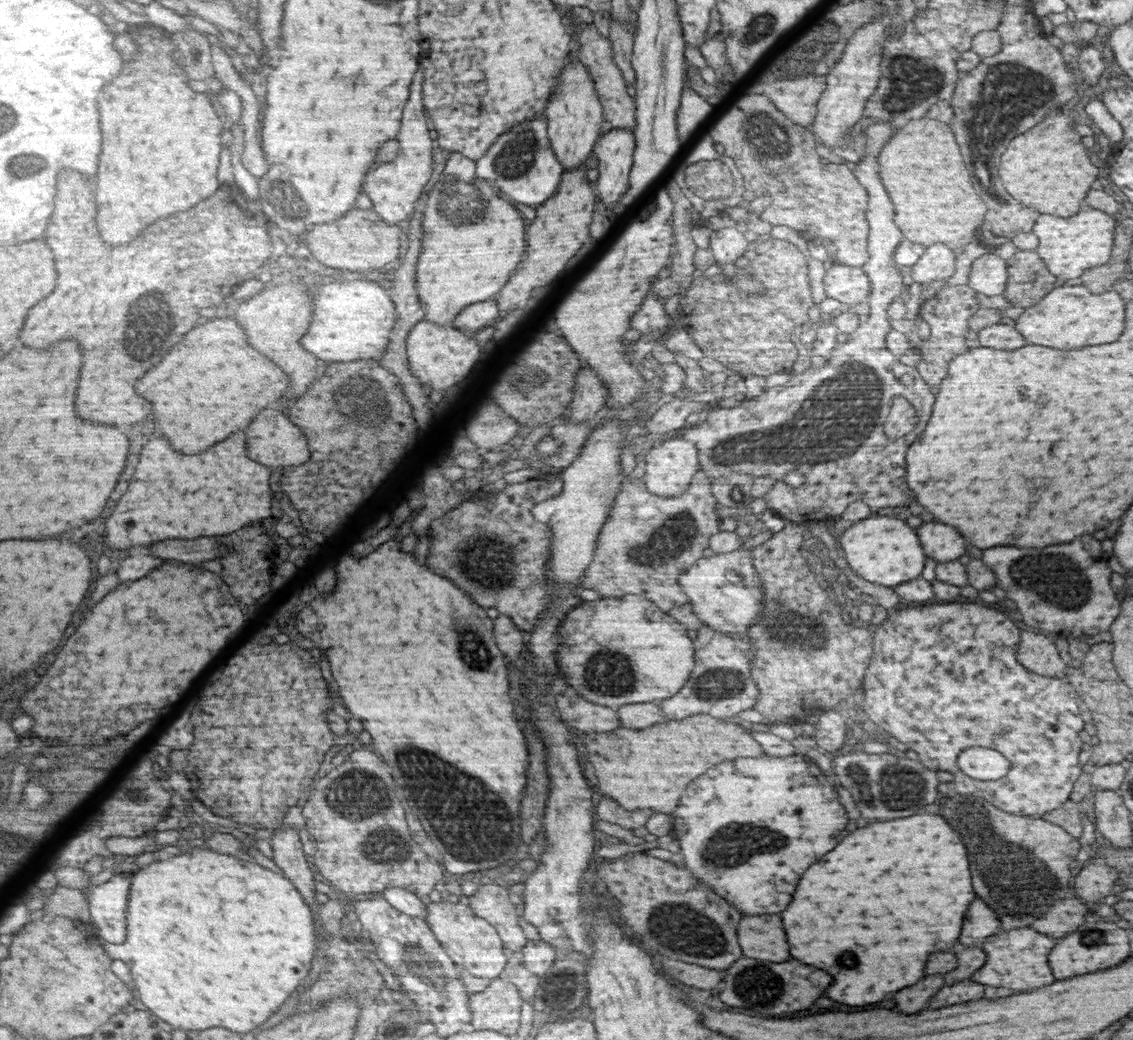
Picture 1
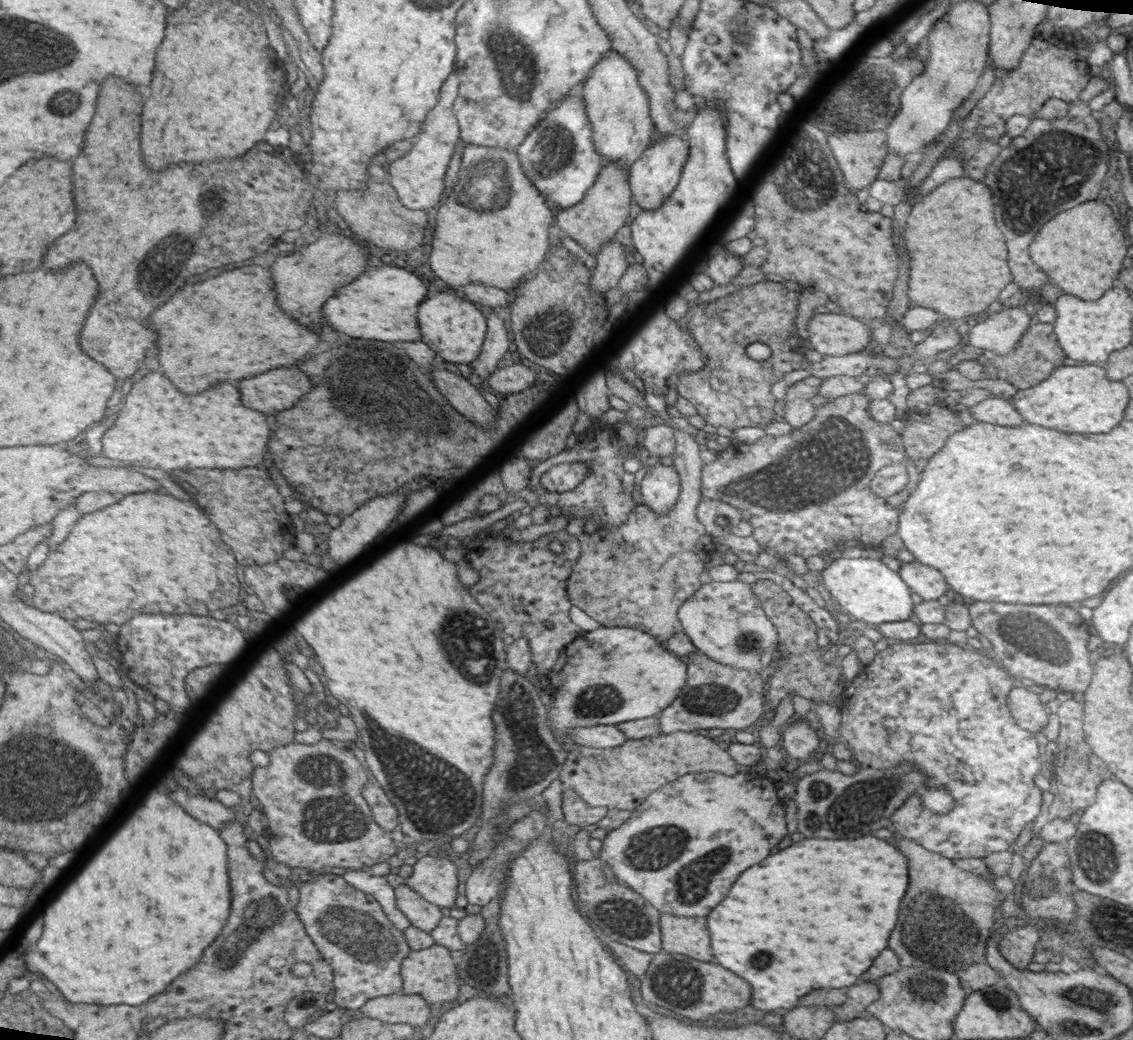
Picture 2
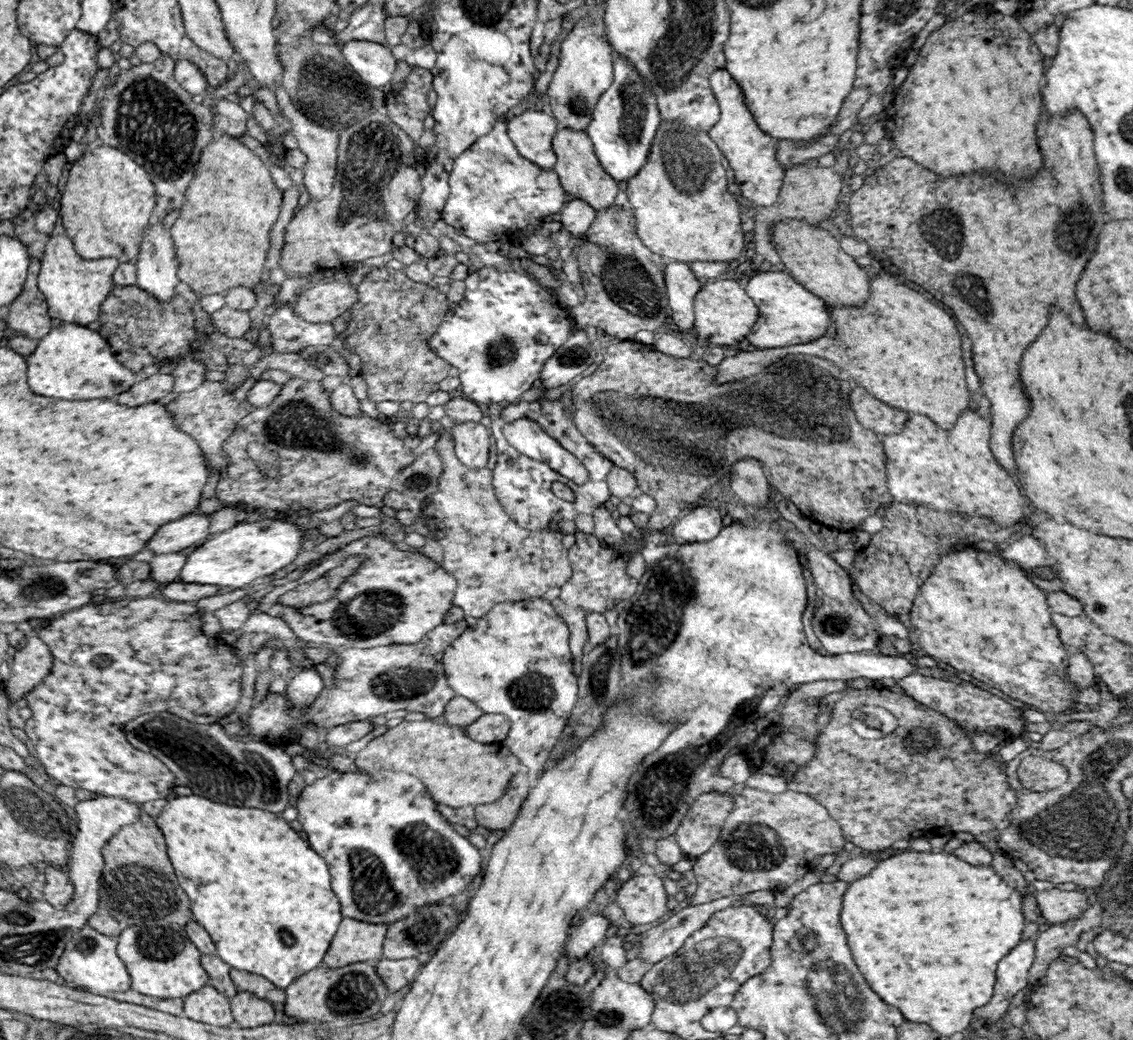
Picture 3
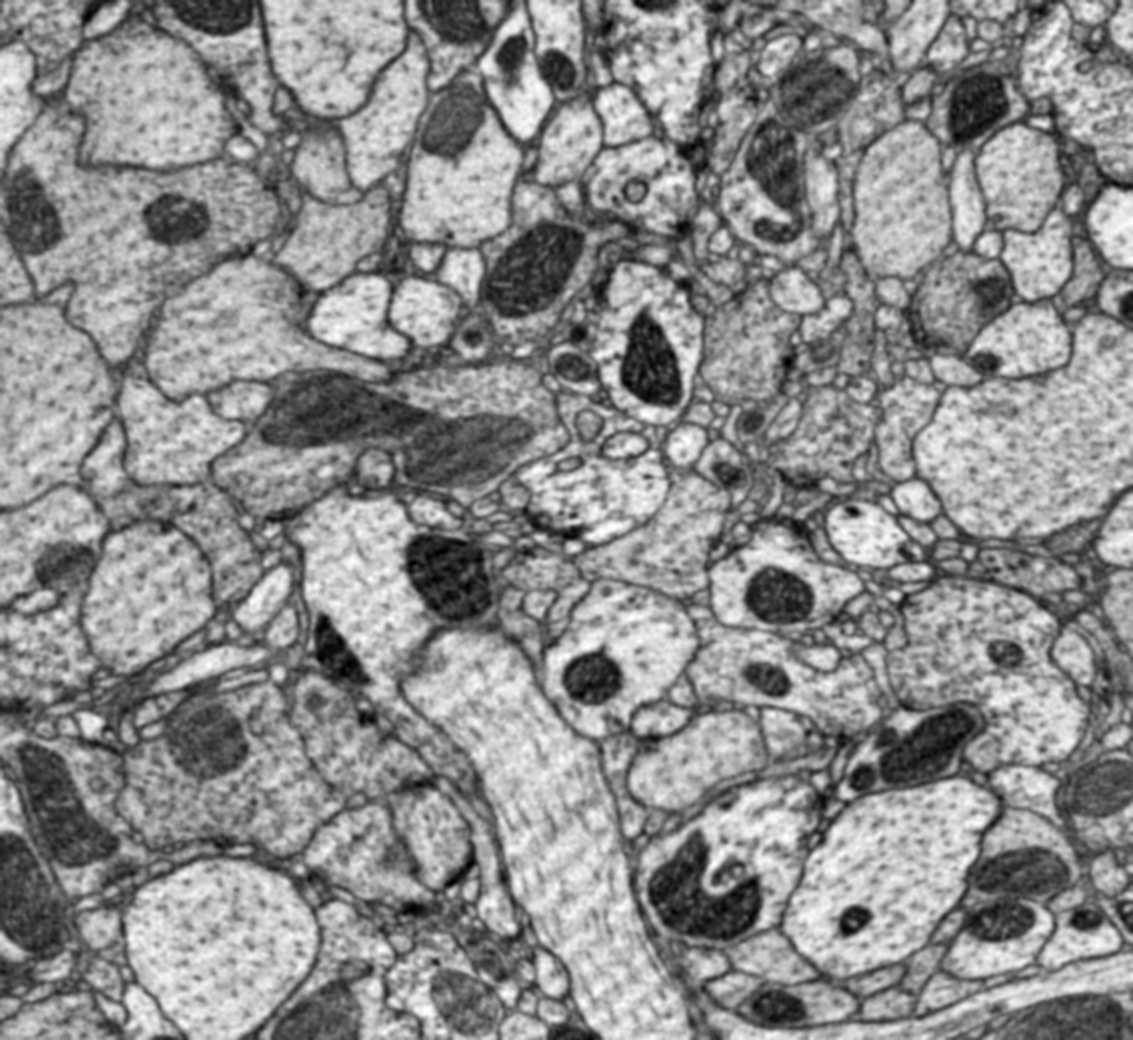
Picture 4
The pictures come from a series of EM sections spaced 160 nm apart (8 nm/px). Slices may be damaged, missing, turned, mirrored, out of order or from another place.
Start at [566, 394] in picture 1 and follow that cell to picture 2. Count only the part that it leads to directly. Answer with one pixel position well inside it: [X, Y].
[380, 411]

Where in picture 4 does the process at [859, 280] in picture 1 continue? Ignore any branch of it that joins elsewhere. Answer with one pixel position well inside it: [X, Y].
[790, 290]

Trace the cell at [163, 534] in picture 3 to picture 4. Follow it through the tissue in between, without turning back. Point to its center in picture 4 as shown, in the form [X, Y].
[912, 498]

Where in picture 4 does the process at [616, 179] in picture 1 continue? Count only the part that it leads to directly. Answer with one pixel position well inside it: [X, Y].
[624, 118]

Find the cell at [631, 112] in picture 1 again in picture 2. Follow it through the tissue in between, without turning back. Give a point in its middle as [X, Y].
[635, 40]

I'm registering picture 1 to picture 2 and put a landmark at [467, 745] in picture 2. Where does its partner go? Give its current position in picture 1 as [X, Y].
[472, 738]

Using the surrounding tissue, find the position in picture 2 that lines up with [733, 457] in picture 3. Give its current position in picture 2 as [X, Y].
[438, 478]

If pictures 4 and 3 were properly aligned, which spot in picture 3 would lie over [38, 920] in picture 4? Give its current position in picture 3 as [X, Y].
[1112, 901]

